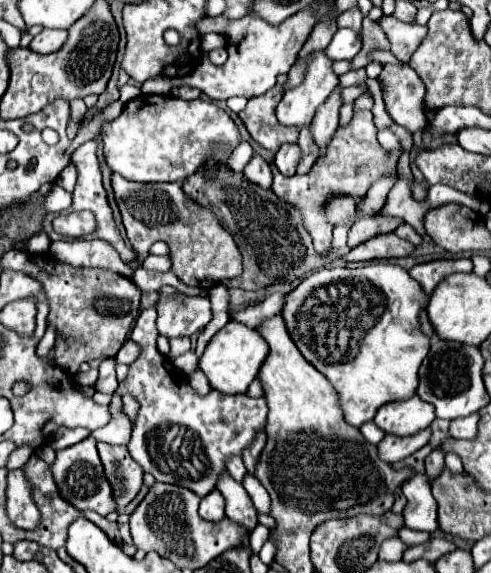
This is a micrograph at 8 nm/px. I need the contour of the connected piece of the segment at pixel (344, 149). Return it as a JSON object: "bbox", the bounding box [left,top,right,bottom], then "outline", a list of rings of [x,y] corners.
{"bbox":[273,110,397,252],"outline":[[[363,110],[355,112],[353,120],[345,128],[339,128],[333,134],[327,154],[313,164],[309,174],[285,178],[273,166],[273,192],[277,194],[277,198],[295,206],[295,210],[303,214],[303,226],[307,226],[315,250],[323,252],[331,246],[331,232],[333,232],[333,226],[325,220],[325,216],[321,216],[321,208],[325,206],[329,196],[331,194],[351,194],[355,198],[363,196],[373,182],[377,182],[383,174],[395,168],[397,168],[397,158],[389,158],[377,142],[377,128],[373,124],[371,110]]]}

